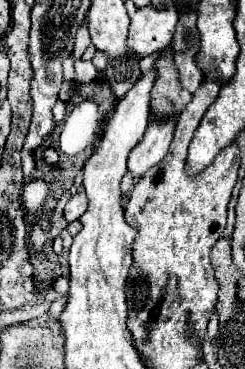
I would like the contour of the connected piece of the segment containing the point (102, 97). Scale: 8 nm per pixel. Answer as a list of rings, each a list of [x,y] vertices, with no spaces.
[[[95,80],[95,82],[79,86],[79,102],[81,100],[93,100],[93,102],[97,102],[101,118],[107,116],[113,110],[113,106],[115,106],[115,94],[111,92],[109,84],[103,82],[103,80]]]

